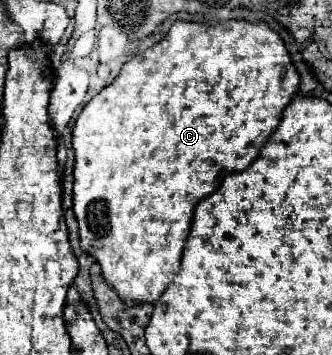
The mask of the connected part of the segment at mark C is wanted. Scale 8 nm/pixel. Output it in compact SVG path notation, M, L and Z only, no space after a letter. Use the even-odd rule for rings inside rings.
M177 20L167 36L149 48L143 56L131 58L119 72L113 84L103 88L95 98L91 98L81 110L75 126L73 126L73 150L75 150L75 184L73 184L73 212L79 222L81 248L93 256L93 260L101 266L101 274L105 282L117 290L119 298L127 302L127 306L135 304L155 304L157 296L161 296L167 286L173 282L175 272L179 270L181 254L185 240L191 230L191 218L197 202L207 198L221 186L223 178L233 172L245 170L261 152L271 132L277 128L285 106L293 100L299 88L299 74L291 64L287 48L277 32L273 32L265 22L247 22L247 20L227 20L223 24L199 24L199 22L181 22Z

